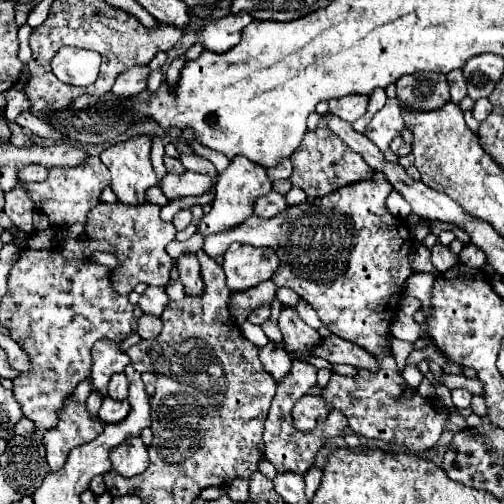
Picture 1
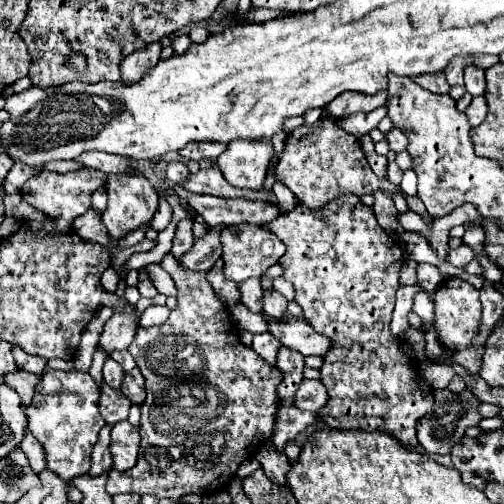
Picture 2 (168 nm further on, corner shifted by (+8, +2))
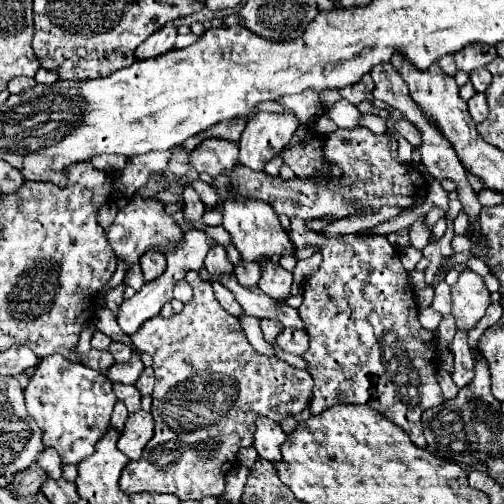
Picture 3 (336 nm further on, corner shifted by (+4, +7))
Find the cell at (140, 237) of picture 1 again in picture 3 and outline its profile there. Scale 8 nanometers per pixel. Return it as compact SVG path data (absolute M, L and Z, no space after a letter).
M180 280L180 282L176 284L174 298L176 298L176 300L180 300L180 302L188 302L188 300L192 298L192 288L190 288L190 284L188 284L186 280Z

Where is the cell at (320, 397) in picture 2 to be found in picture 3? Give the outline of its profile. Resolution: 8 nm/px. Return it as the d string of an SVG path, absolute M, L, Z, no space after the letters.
M198 272L186 274L194 296L180 314L172 318L154 316L146 320L136 334L132 334L134 348L152 356L152 368L156 374L156 386L152 394L154 436L146 444L142 458L130 462L120 476L120 490L134 492L168 492L180 500L202 500L204 496L218 496L224 492L226 474L236 462L242 448L252 446L256 418L266 416L274 422L282 422L290 416L300 416L312 402L314 380L308 370L288 366L284 360L268 358L252 350L248 344L240 320L230 316L212 292L212 282L200 280Z

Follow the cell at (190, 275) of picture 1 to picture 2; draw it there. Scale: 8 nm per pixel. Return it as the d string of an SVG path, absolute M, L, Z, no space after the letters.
M182 219L182 221L178 223L176 237L174 237L174 245L172 245L174 257L180 257L180 253L184 253L184 251L188 251L188 249L192 247L192 241L194 241L192 225L194 225L192 219Z

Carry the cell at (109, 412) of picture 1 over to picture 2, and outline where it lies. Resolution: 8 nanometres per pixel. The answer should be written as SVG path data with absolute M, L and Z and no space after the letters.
M102 385L102 397L100 397L100 415L104 417L106 423L114 425L118 421L128 419L128 411L130 411L130 401L128 397L124 397L124 393L120 389L112 389L110 385Z

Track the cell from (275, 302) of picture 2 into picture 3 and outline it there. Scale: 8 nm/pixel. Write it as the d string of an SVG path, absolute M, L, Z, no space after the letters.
M266 262L262 266L262 280L258 284L258 288L276 298L276 300L286 300L290 296L290 286L292 286L292 274L286 272L282 266L276 266L272 262Z

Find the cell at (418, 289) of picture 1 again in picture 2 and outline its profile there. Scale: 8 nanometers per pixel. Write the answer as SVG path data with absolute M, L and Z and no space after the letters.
M420 291L416 293L414 297L414 307L412 307L414 313L418 313L426 325L424 325L424 331L428 331L432 327L432 321L434 321L434 303L428 299L428 293L426 291Z

